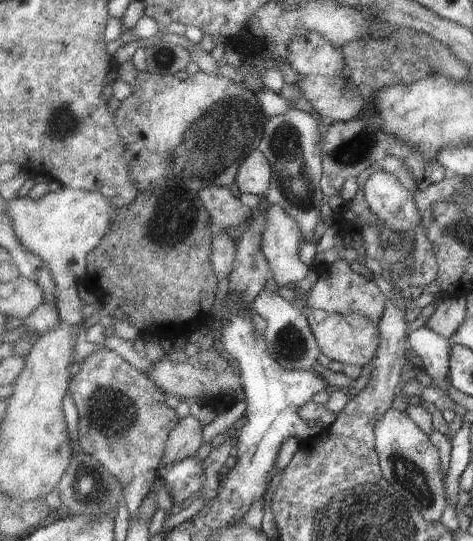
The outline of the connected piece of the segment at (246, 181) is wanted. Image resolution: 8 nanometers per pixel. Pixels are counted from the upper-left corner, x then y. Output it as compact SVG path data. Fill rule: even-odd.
M255 150L243 163L237 176L239 190L267 198L274 180L271 160L262 150Z

